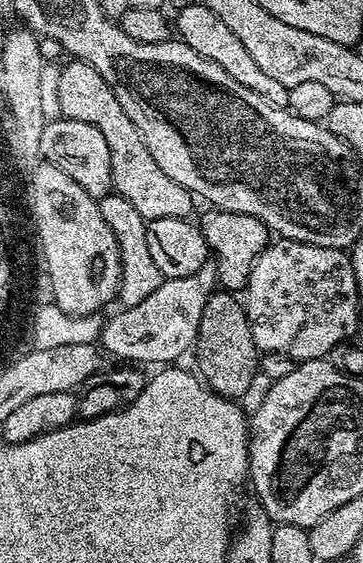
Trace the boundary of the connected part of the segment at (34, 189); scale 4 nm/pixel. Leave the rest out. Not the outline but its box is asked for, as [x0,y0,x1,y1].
[26,162,121,313]

